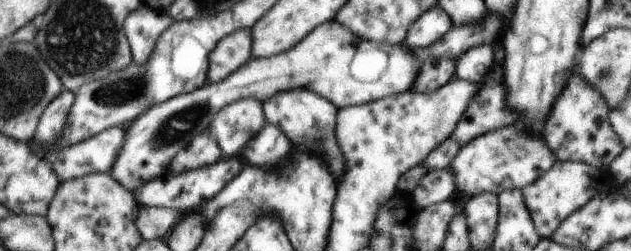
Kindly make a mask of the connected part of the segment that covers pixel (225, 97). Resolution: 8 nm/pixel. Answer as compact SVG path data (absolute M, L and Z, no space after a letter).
M325 22L289 52L273 58L249 60L219 82L207 82L193 92L177 95L148 108L126 125L124 145L109 174L134 193L145 183L163 176L175 155L188 147L195 136L207 130L221 108L236 100L254 98L263 102L283 90L305 88L321 94L321 98L329 100L337 108L343 108L345 104L367 104L412 90L420 66L421 63L405 44L390 45L361 40L337 22Z

